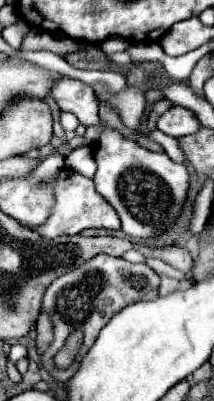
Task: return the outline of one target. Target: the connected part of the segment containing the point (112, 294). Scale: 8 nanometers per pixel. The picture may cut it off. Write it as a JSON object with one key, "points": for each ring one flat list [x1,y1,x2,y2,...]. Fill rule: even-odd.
{"points":[[98,254,92,260,88,260,82,268,74,268,74,270,62,274,60,278,56,278,50,284,50,288,46,290,44,300,42,300,42,308,50,314,52,322,54,322,54,342,42,354,42,358,40,358,42,366,48,370,48,374,56,382,68,382,70,376,76,372,80,358,76,358,68,368,54,366,54,356,64,346,64,340,68,338,68,334,76,328,82,328,84,344,82,344,78,356,84,356,88,352,88,348,94,344,98,332,106,326,106,322,118,310,126,308,128,304,140,302,140,300,158,298,158,286,160,286,160,276,152,268,132,264,122,258,114,258,114,256,106,256,106,254]]}

